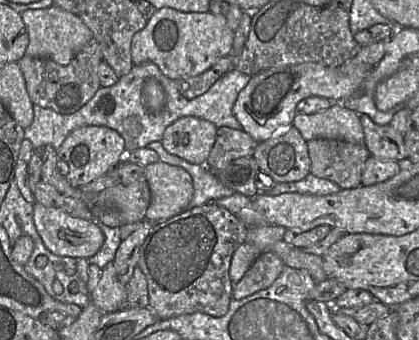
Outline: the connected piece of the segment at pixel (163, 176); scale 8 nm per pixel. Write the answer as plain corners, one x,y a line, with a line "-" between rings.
161,161
144,168
151,193
145,219
162,222
188,210
194,188
191,176
183,168

